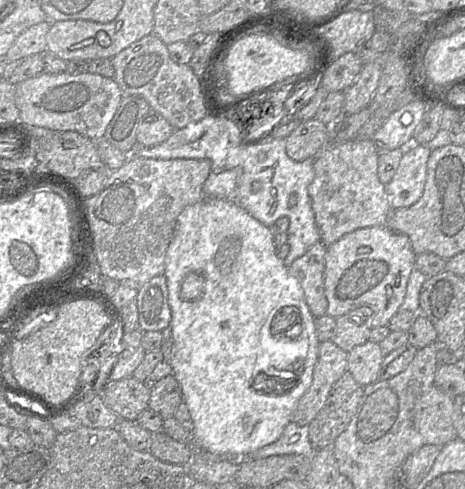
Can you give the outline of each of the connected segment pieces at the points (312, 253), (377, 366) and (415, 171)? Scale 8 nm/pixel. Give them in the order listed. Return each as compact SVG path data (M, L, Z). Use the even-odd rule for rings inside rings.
M319 241L288 268L290 275L302 286L307 305L315 318L326 315L328 306L324 291L326 249Z
M368 340L348 352L347 370L357 383L365 387L379 379L384 357L379 343Z
M411 143L403 153L397 171L386 184L391 208L407 208L423 194L427 175L427 162L431 150L426 145Z

